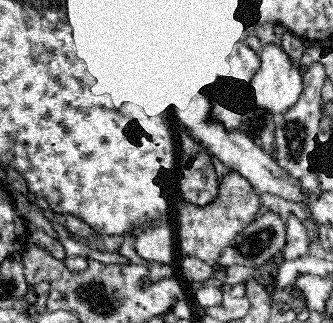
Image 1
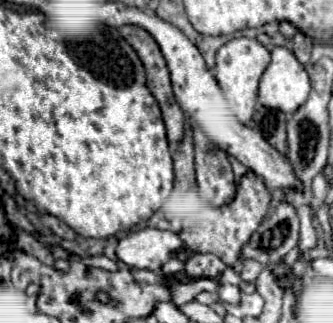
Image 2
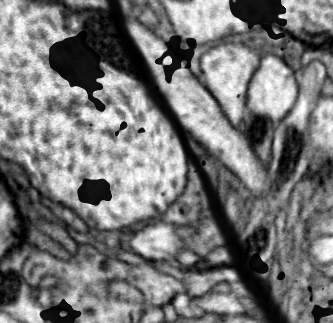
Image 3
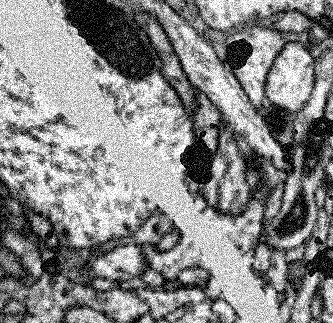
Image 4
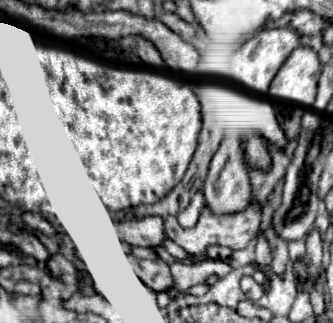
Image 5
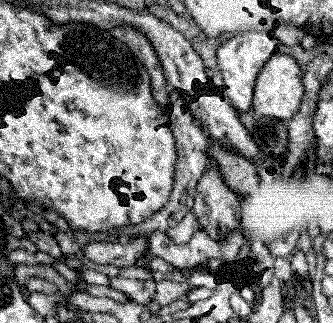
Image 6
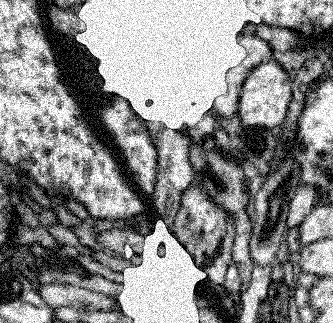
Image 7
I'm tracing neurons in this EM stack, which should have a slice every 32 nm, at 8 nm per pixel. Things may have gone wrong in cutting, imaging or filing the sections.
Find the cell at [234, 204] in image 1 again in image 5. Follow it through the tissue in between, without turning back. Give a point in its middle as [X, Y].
[232, 232]

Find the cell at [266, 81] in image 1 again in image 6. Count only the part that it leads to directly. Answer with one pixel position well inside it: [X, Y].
[279, 89]

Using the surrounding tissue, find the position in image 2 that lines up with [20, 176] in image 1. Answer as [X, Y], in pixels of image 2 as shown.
[11, 178]

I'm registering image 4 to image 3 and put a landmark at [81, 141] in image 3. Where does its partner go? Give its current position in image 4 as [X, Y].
[50, 159]

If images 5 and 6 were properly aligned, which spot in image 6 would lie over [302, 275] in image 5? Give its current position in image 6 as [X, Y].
[289, 291]

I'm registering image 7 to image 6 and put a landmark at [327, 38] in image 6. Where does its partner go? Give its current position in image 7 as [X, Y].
[318, 43]

